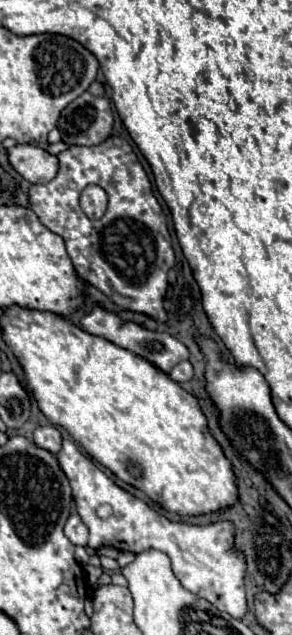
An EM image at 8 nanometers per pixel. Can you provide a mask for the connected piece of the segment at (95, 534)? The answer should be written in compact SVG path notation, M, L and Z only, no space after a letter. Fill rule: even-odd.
M71 439L63 441L63 447L55 457L71 483L77 513L89 527L91 549L115 547L131 553L157 549L171 559L171 569L187 591L211 601L211 605L235 619L241 619L245 615L247 599L243 579L247 563L243 553L235 549L235 529L231 521L217 521L209 525L169 521L167 517L151 509L143 499L133 497L131 493L117 487L87 455L79 451L79 447Z

